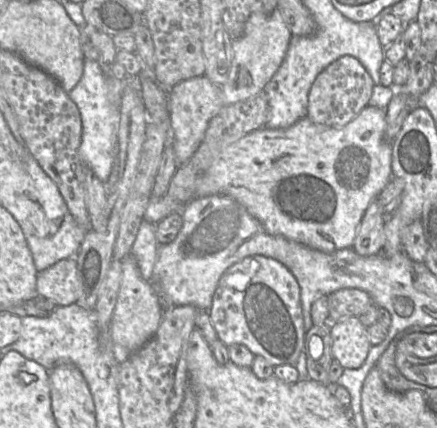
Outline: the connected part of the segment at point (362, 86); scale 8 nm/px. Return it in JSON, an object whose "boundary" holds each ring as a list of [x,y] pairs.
{"boundary":[[[344,55],[330,63],[314,80],[308,94],[307,117],[318,126],[343,127],[368,105],[374,85],[360,61]]]}

